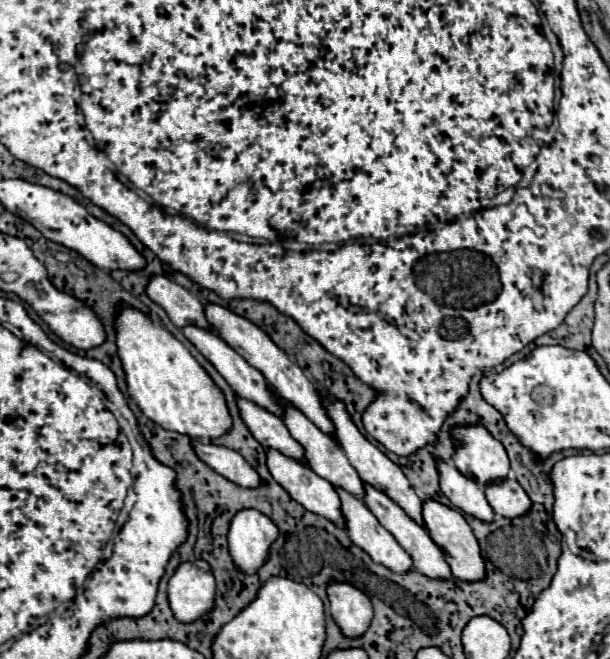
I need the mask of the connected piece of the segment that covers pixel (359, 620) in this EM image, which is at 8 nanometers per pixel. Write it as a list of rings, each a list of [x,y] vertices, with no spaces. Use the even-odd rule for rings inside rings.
[[[330,582],[328,588],[330,612],[346,636],[360,636],[372,620],[372,604],[368,596],[348,582]]]

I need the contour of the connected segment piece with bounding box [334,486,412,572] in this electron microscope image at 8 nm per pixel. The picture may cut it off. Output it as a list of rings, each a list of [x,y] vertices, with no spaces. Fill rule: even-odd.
[[[336,486],[334,490],[336,490],[336,494],[340,496],[340,502],[342,502],[344,526],[346,526],[346,532],[348,532],[350,540],[352,540],[358,548],[362,548],[364,552],[368,552],[374,562],[378,562],[378,564],[390,568],[392,572],[408,572],[408,570],[412,568],[412,558],[410,558],[410,556],[406,554],[406,550],[396,542],[396,538],[394,538],[388,530],[384,530],[384,528],[380,526],[380,522],[376,520],[376,516],[374,516],[356,496],[352,496],[350,492],[346,492],[346,490],[338,488],[338,486]]]

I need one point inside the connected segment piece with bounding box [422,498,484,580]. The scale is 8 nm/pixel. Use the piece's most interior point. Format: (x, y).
(446, 526)

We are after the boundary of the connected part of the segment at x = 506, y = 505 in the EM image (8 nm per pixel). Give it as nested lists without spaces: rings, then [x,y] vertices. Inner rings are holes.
[[[514,478],[496,480],[496,482],[486,484],[484,494],[486,494],[486,500],[492,506],[492,510],[500,516],[514,518],[514,516],[528,512],[530,498]]]

